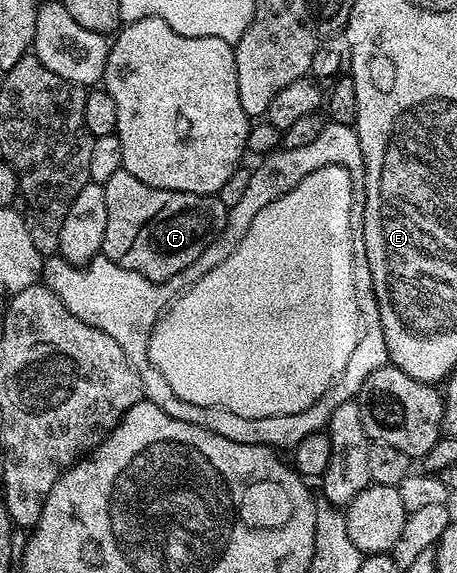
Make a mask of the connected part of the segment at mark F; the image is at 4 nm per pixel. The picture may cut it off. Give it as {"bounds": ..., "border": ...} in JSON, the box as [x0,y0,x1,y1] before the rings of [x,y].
{"bounds":[101,170,228,283],"border":[[[123,170],[112,173],[104,184],[104,205],[108,205],[108,229],[104,229],[101,254],[158,283],[188,269],[220,237],[228,210],[217,195],[156,189]]]}

